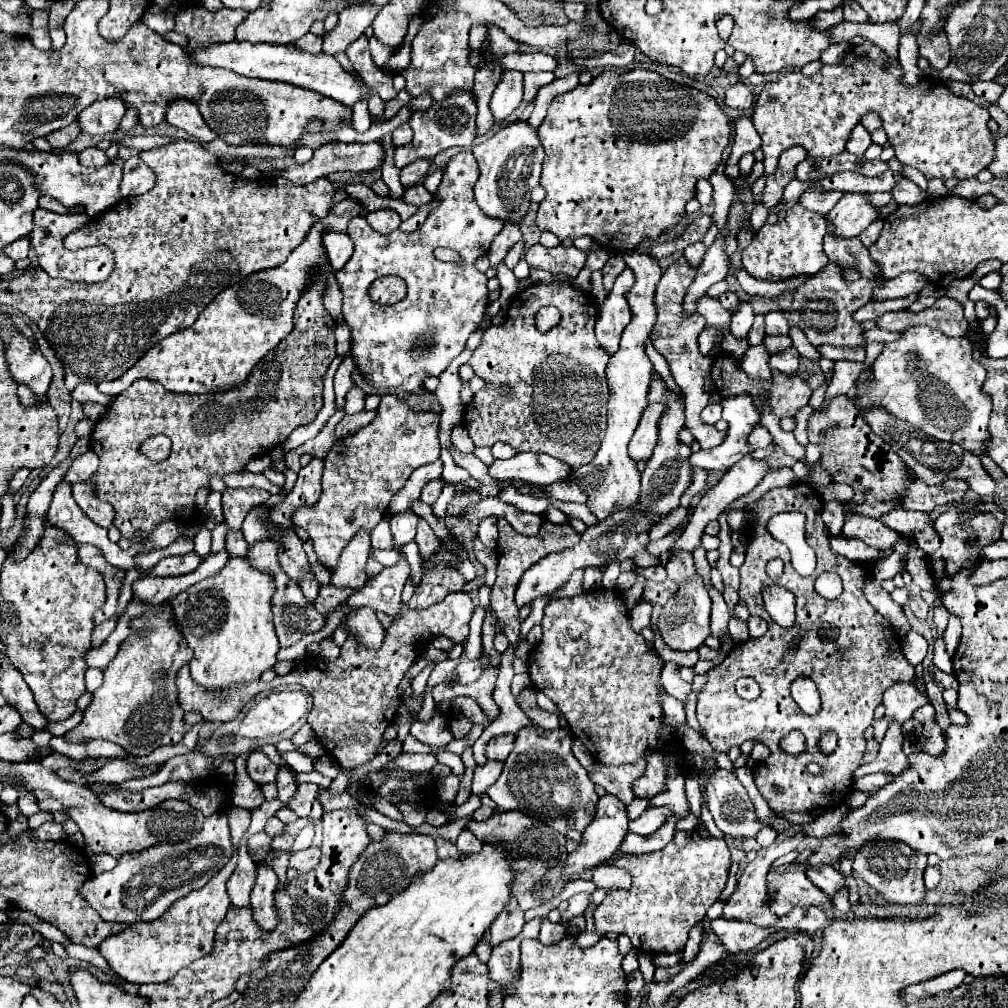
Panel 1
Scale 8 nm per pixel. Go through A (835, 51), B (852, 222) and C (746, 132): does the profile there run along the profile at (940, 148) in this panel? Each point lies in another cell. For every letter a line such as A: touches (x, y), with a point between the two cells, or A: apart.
A: touches (840, 59)
B: apart
C: touches (756, 133)

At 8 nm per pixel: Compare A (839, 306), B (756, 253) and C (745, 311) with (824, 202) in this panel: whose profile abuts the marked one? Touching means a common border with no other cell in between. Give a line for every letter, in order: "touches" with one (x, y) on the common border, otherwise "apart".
A: apart
B: touches (811, 210)
C: apart

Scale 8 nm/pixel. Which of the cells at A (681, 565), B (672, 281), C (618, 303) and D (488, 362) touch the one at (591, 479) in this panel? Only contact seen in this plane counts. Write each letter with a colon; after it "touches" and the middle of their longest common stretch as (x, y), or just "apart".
A: apart
B: touches (654, 305)
C: touches (628, 306)
D: touches (605, 417)

